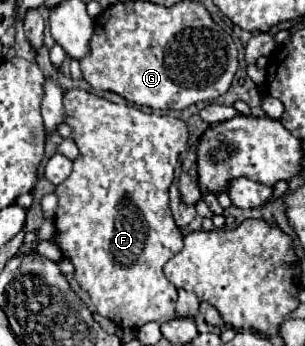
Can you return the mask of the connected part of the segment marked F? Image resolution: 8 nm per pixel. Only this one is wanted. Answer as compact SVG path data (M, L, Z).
M84 89L64 93L64 123L72 127L72 139L80 149L70 177L56 187L58 211L54 215L56 245L74 265L74 279L90 295L96 313L114 321L120 329L140 329L156 321L166 323L176 317L176 287L164 277L162 267L174 257L184 235L172 219L168 187L174 179L174 165L188 143L188 127L182 119L144 113L138 107L116 105Z

